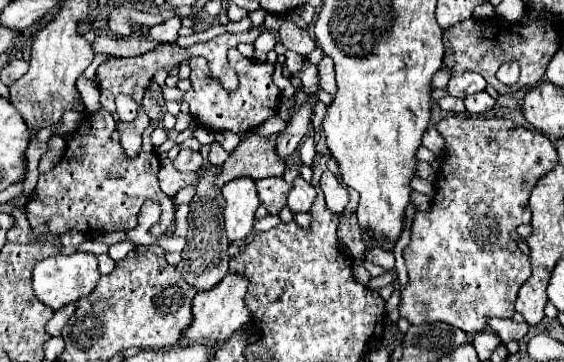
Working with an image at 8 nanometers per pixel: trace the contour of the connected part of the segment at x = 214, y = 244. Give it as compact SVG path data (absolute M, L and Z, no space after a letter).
M161 162L161 170L159 170L161 190L169 196L175 196L185 186L195 183L197 186L196 205L190 205L191 211L188 216L190 227L187 232L187 244L181 252L183 260L177 264L177 270L181 272L181 276L189 280L189 284L195 286L197 290L213 288L229 272L229 252L227 252L229 240L225 236L225 218L223 218L225 200L221 200L221 188L213 184L213 180L217 178L217 172L221 172L221 166L215 166L211 162L206 169L201 166L198 171L185 172L185 174L177 172L171 162Z

